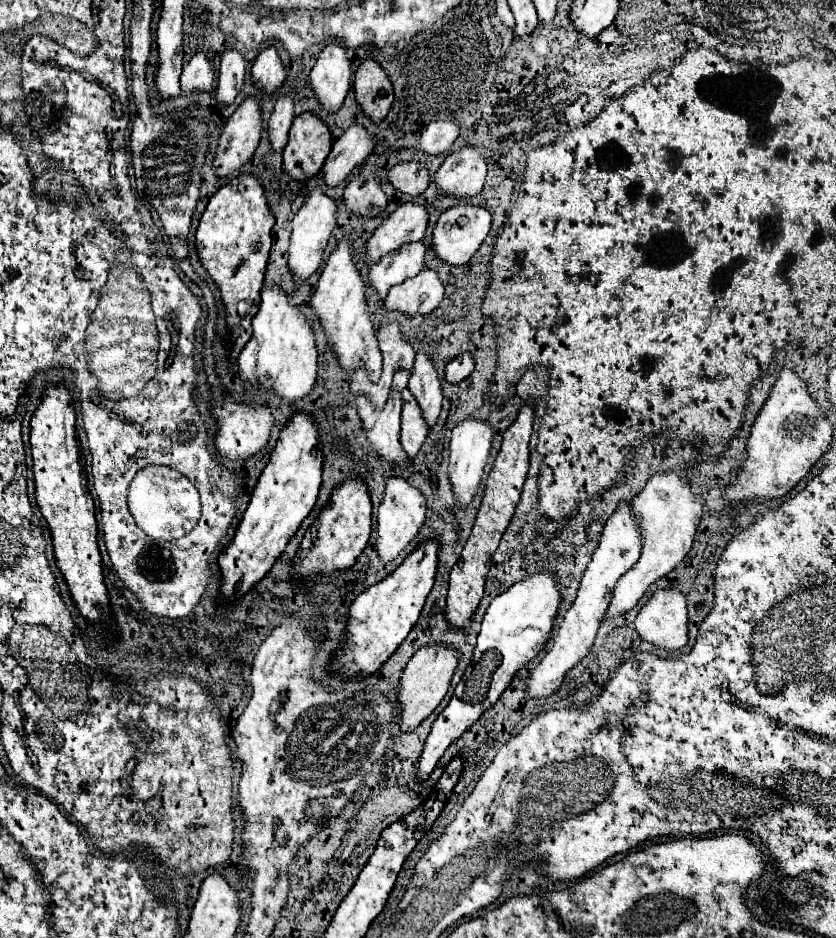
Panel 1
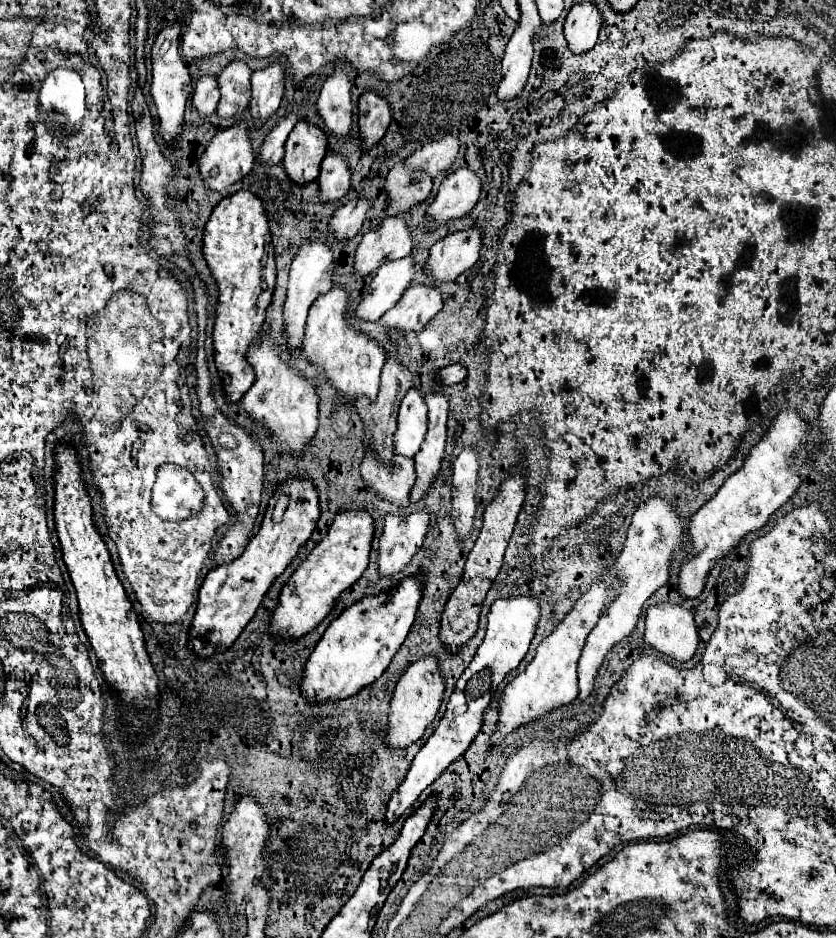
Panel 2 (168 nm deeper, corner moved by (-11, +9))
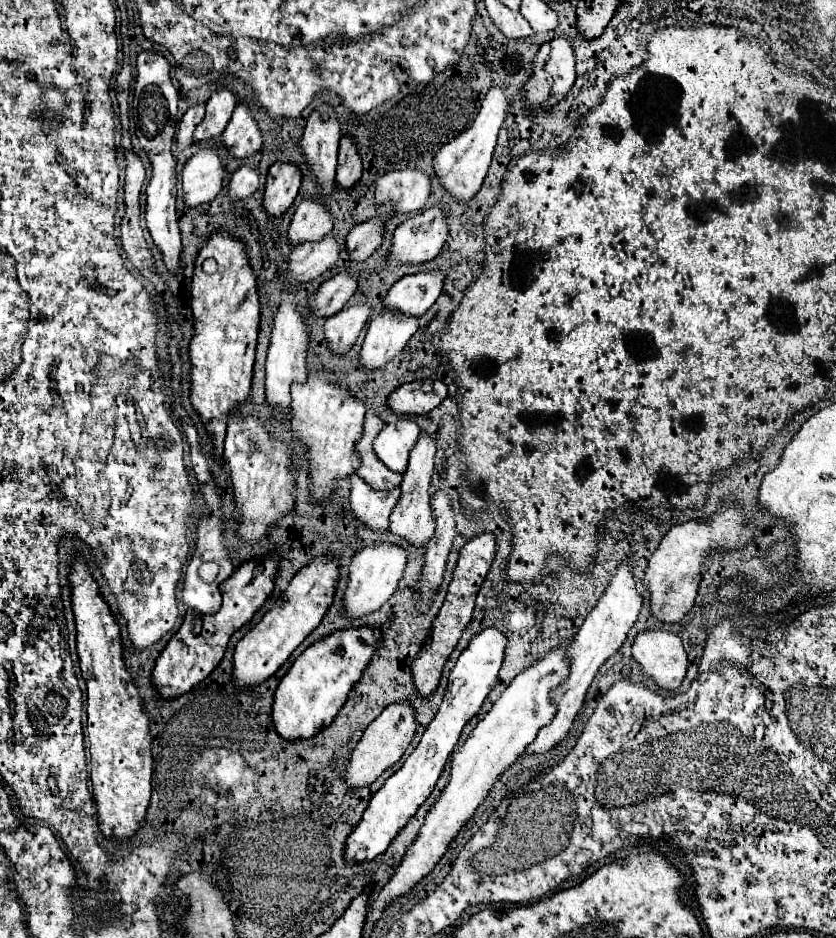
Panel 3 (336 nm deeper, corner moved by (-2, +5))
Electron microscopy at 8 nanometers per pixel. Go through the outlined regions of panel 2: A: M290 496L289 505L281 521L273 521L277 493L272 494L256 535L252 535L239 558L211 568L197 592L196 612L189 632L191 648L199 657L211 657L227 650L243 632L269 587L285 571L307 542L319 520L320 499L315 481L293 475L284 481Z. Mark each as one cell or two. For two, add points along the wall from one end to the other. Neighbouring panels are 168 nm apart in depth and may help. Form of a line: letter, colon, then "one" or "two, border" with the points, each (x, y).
A: one

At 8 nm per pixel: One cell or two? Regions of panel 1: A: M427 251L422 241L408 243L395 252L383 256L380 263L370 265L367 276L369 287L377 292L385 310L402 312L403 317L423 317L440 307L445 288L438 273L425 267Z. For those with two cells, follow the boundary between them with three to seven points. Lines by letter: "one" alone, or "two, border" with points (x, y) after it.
A: two, border (424, 266), (415, 276), (394, 285), (387, 292), (384, 300)

